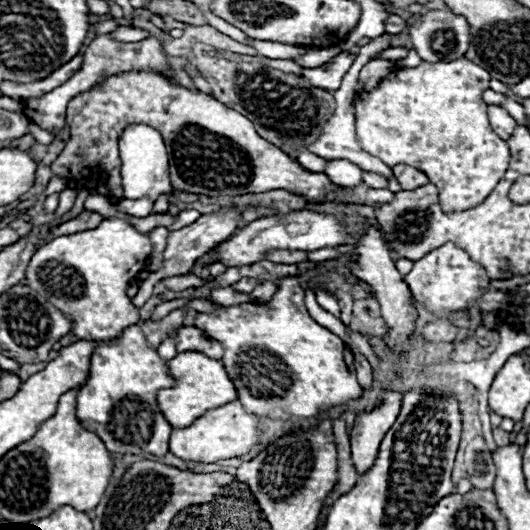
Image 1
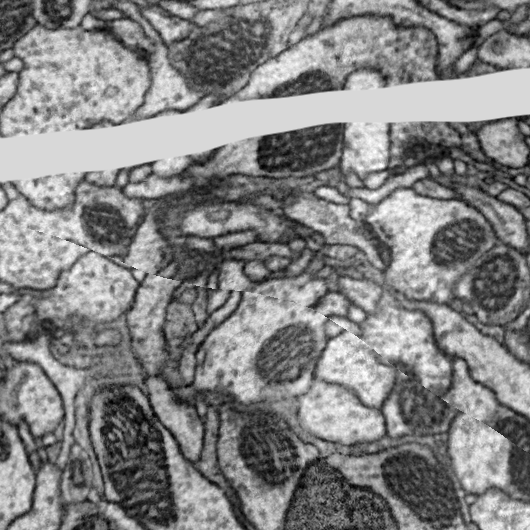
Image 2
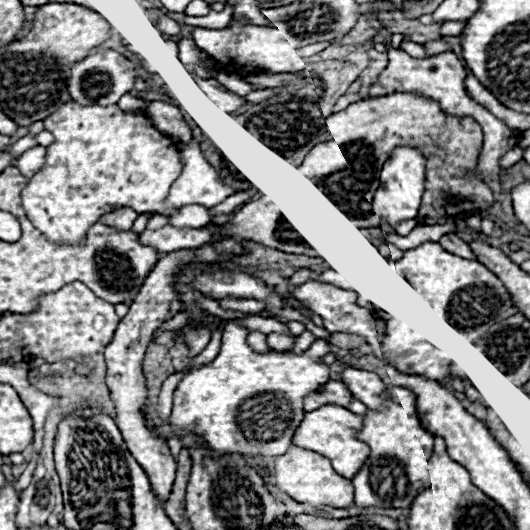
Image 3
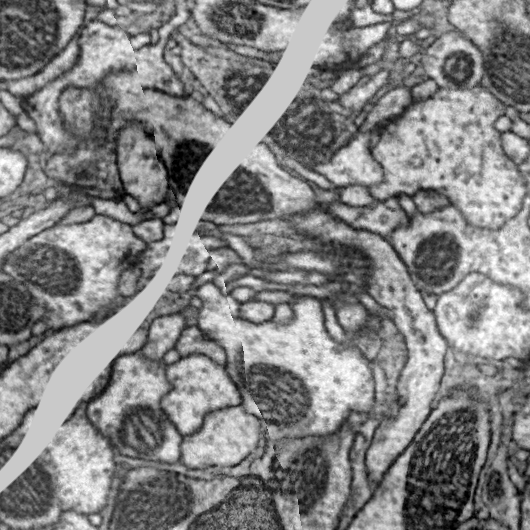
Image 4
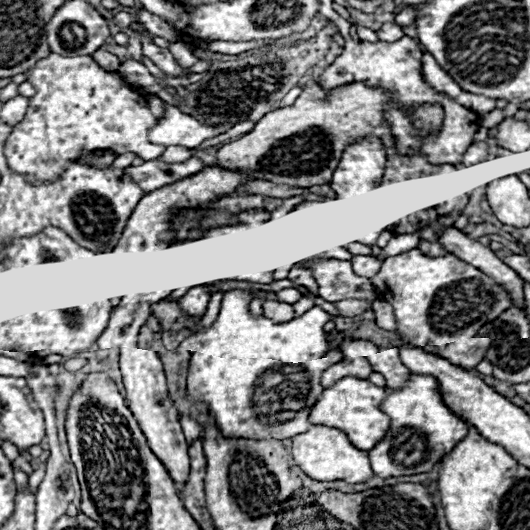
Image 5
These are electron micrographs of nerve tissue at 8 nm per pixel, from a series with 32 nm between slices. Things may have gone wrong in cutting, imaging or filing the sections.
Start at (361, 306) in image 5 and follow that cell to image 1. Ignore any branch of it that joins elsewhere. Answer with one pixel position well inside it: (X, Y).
(181, 283)

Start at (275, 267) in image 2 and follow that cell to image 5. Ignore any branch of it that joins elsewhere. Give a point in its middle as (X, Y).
(280, 312)

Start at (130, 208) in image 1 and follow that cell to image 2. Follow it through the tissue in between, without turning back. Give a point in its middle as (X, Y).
(374, 181)

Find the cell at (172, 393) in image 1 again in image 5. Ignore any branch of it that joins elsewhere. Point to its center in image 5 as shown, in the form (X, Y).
(352, 405)

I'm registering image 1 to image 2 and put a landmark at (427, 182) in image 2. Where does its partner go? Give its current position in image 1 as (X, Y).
(86, 216)

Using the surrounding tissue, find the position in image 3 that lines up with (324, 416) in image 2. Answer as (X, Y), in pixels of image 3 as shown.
(296, 478)

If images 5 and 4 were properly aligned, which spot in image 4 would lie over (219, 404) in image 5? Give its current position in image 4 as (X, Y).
(338, 405)

